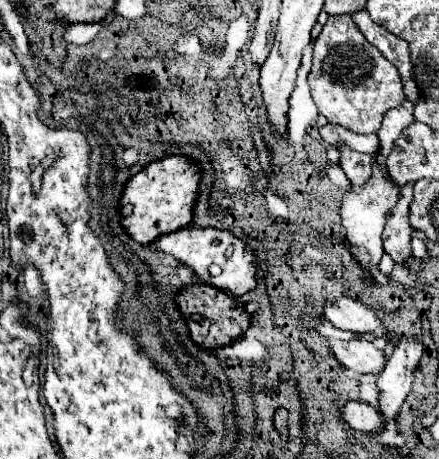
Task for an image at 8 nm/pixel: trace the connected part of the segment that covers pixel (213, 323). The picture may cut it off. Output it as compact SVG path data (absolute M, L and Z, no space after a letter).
M201 282L183 286L175 294L175 306L179 308L179 312L187 324L189 338L203 350L213 350L213 348L231 344L251 326L251 314L247 314L245 308L235 298L231 298L225 292L219 292L207 284L201 284Z

